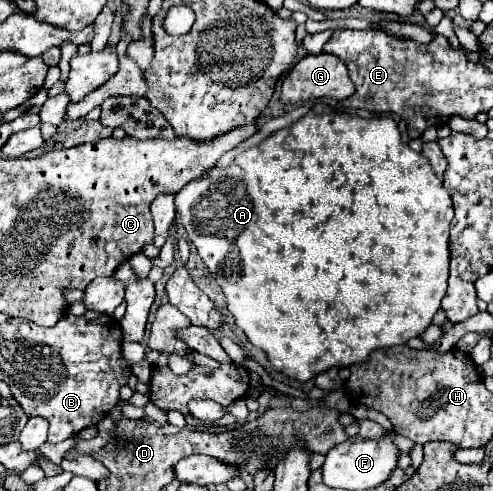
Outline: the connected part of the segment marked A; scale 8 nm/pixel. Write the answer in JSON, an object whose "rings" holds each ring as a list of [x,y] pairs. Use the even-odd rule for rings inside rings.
{"rings":[[[309,111],[287,129],[287,137],[285,129],[279,129],[267,139],[263,139],[259,145],[239,153],[229,167],[217,171],[209,169],[199,179],[189,181],[175,195],[175,207],[181,215],[181,223],[187,231],[187,237],[197,247],[197,253],[203,259],[211,277],[223,289],[227,309],[235,317],[235,323],[245,331],[247,339],[255,347],[267,353],[269,361],[277,371],[295,381],[309,381],[331,367],[349,367],[353,363],[367,361],[371,351],[403,345],[411,337],[419,337],[431,325],[433,315],[441,307],[441,297],[447,290],[451,259],[447,242],[454,217],[451,193],[435,175],[429,159],[421,153],[415,153],[413,149],[409,149],[407,143],[401,141],[397,123],[391,117],[363,119],[339,111],[327,111],[321,115]]]}

